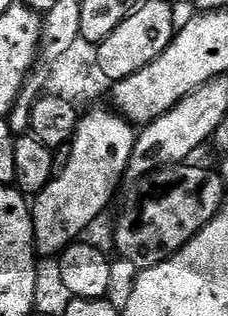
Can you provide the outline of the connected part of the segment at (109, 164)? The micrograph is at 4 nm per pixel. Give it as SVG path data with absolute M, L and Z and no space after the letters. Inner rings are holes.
M99 107L88 108L80 116L75 135L69 142L71 154L67 157L67 162L62 162L61 168L56 176L45 186L34 198L31 205L31 222L35 228L35 248L44 258L54 258L63 252L68 245L80 240L84 236L83 232L102 215L107 209L107 204L111 201L111 196L115 193L115 184L119 180L123 181L127 164L134 151L137 136L136 126L130 121L126 121L120 113L116 113L114 108L97 109Z

